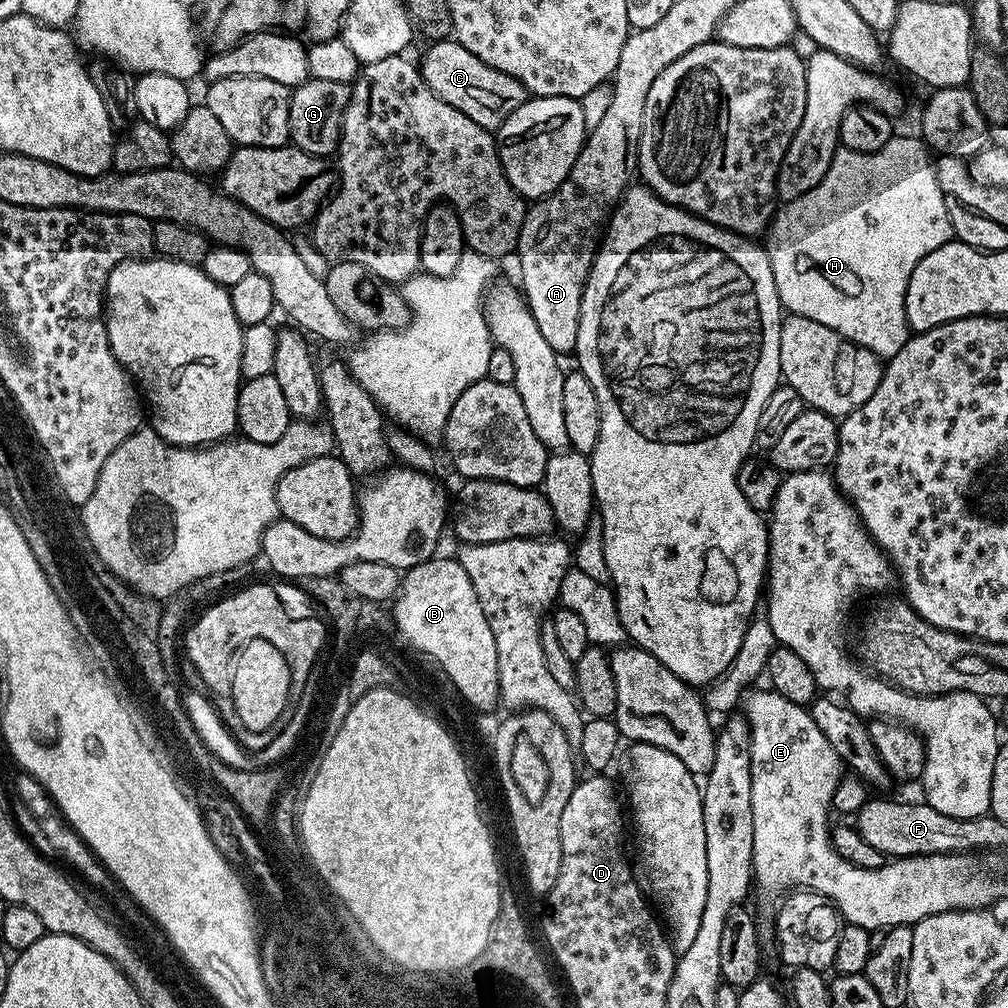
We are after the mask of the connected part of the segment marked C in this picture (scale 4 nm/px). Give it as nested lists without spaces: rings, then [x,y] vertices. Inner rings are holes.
[[[445,38],[429,43],[424,57],[418,60],[418,67],[426,86],[442,98],[442,102],[450,102],[454,110],[462,110],[466,118],[478,122],[478,126],[489,130],[500,127],[518,106],[529,99],[528,89],[518,82],[518,78],[510,78],[510,74],[502,74],[502,70],[494,70],[494,66],[486,66],[482,58],[474,58],[466,46],[459,44],[455,38]]]

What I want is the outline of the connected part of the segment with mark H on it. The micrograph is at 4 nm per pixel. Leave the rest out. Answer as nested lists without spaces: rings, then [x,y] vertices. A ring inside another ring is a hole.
[[[893,135],[874,153],[837,151],[826,178],[775,213],[766,243],[781,309],[794,316],[814,318],[814,322],[830,326],[830,330],[881,358],[898,354],[910,335],[904,303],[914,266],[930,250],[938,250],[953,239],[944,192],[936,177],[937,165],[928,161],[930,152],[923,139],[913,136]]]

